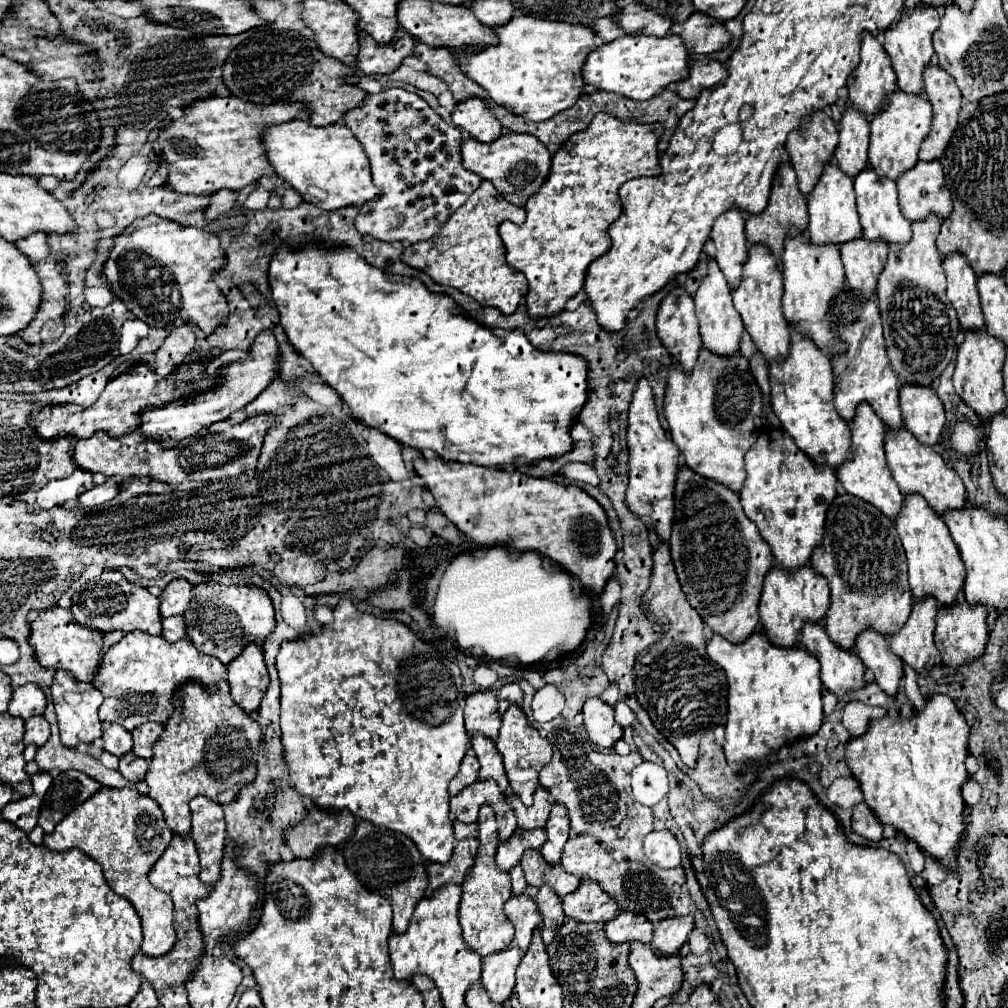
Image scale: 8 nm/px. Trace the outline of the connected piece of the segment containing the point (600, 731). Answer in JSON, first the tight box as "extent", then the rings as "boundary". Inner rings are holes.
{"extent":[582,699,622,747],"boundary":[[[588,699],[582,707],[582,715],[592,743],[600,747],[612,747],[622,737],[622,727],[614,721],[614,709],[602,699]]]}

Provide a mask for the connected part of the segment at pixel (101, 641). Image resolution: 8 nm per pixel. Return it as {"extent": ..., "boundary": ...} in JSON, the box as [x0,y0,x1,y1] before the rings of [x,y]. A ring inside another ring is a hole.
{"extent":[28,607,122,681],"boundary":[[[50,607],[44,611],[32,611],[28,615],[28,623],[32,629],[30,643],[36,649],[38,661],[46,669],[62,669],[70,671],[76,679],[80,681],[94,681],[98,673],[98,663],[102,661],[102,655],[122,639],[122,631],[112,631],[112,633],[100,633],[88,627],[82,627],[74,619],[68,619],[68,611],[62,607]]]}

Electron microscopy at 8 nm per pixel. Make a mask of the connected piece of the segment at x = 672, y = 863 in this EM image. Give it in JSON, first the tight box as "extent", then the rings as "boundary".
{"extent":[644,829,680,869],"boundary":[[[666,829],[652,831],[644,839],[644,855],[662,869],[674,869],[680,865],[680,845]]]}

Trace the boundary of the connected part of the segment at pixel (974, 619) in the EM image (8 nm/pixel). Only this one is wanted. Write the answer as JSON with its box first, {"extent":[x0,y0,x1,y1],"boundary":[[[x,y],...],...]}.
{"extent":[934,601,988,665],"boundary":[[[954,601],[954,605],[938,605],[938,613],[936,613],[936,631],[934,631],[934,639],[936,639],[936,647],[940,649],[942,661],[946,665],[960,665],[964,661],[970,661],[978,655],[982,655],[986,639],[988,639],[988,623],[986,623],[988,611],[984,605],[968,605],[968,603],[960,603]]]}

